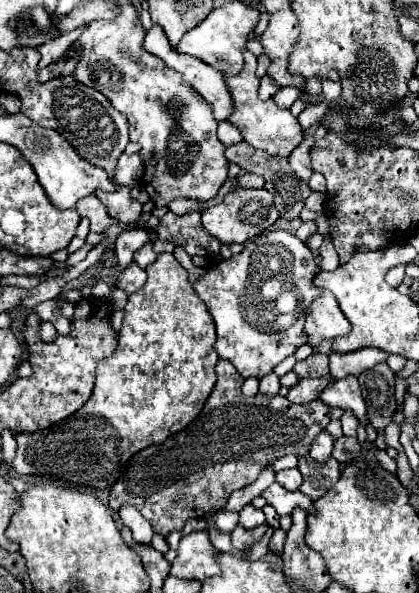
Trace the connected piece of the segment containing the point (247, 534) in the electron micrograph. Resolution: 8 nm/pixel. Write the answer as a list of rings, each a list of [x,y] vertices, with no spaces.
[[[262,523],[260,527],[254,527],[254,529],[244,529],[242,525],[238,525],[234,531],[232,531],[232,545],[238,547],[238,549],[246,549],[250,545],[254,545],[256,541],[260,541],[260,537],[266,533],[268,525]]]

